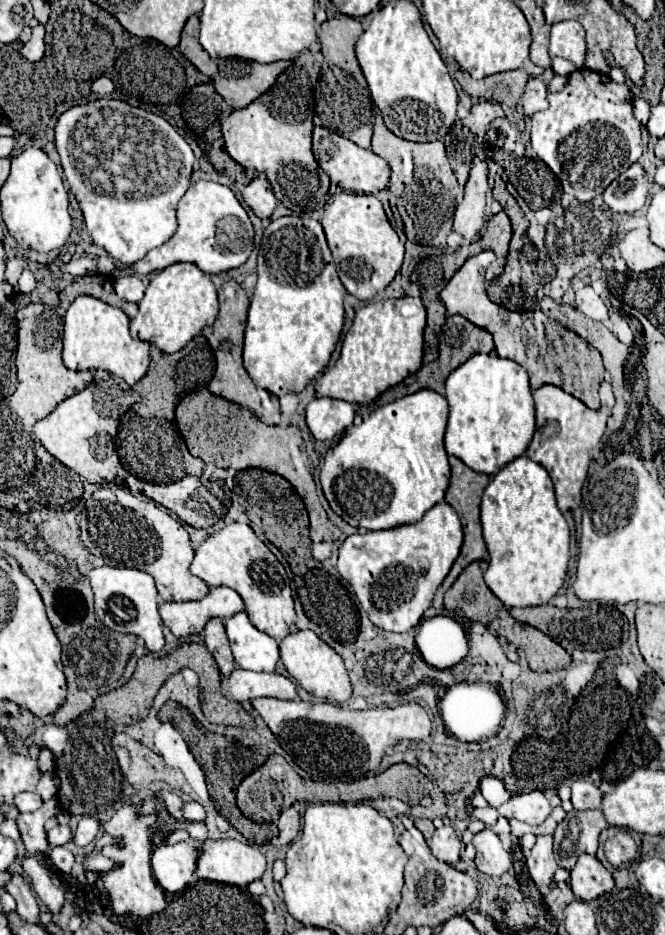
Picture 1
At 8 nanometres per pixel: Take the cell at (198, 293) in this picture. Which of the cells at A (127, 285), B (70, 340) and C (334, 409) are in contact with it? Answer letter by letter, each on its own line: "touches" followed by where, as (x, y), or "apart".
A: touches (144, 292)
B: touches (136, 338)
C: apart

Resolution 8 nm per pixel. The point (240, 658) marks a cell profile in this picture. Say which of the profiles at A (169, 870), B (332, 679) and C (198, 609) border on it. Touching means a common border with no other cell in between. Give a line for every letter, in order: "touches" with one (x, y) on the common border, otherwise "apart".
A: apart
B: touches (278, 650)
C: touches (234, 613)

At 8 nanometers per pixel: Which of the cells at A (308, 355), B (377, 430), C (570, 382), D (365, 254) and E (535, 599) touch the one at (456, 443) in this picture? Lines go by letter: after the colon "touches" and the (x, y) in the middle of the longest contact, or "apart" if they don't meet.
A: apart
B: touches (446, 426)
C: touches (519, 365)
D: apart
E: touches (507, 464)

